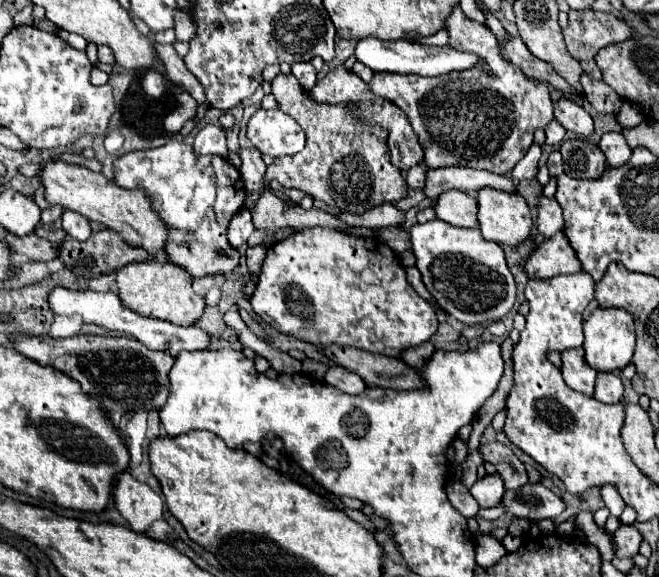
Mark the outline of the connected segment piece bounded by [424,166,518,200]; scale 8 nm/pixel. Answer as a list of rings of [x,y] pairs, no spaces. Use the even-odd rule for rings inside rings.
[[[454,166],[454,168],[438,168],[428,170],[424,192],[428,198],[436,200],[446,190],[464,190],[464,192],[478,192],[482,188],[496,188],[506,192],[518,192],[514,182],[508,176],[498,176],[494,172],[468,168],[468,166]]]

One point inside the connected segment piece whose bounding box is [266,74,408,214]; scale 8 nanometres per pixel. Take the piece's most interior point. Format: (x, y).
(344, 163)

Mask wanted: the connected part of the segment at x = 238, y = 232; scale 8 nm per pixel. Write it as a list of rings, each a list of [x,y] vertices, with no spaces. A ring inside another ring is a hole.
[[[242,208],[242,212],[238,212],[238,216],[234,216],[230,230],[228,230],[228,240],[234,248],[246,244],[246,238],[254,232],[254,224],[250,220],[250,210]]]

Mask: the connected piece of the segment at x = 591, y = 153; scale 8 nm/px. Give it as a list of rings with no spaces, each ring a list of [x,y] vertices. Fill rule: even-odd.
[[[566,140],[560,146],[564,158],[564,172],[578,180],[596,180],[606,170],[602,150],[588,140]]]

